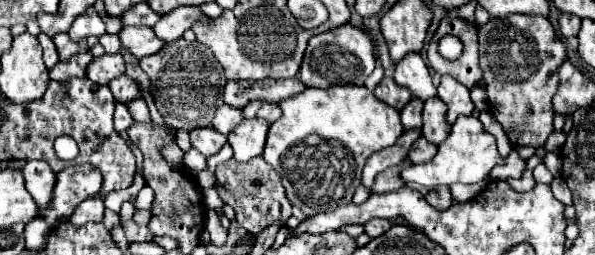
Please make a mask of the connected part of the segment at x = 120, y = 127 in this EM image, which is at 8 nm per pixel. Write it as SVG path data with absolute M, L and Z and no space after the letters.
M116 104L116 112L114 112L114 128L116 128L120 134L124 134L132 124L134 124L134 120L132 120L128 108L122 106L122 104Z

